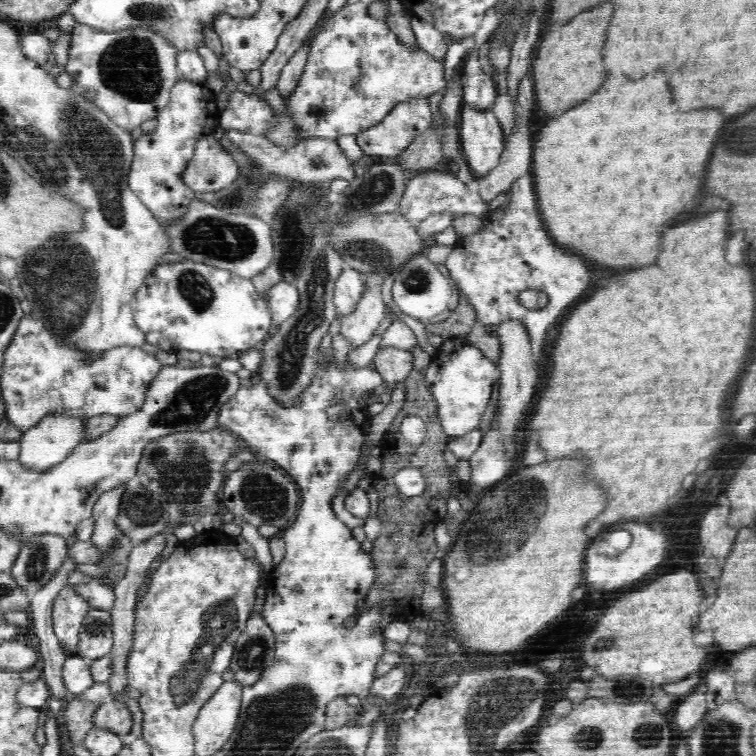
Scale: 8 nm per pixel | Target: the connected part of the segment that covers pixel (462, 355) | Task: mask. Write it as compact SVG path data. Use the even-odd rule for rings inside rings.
M467 338L460 342L460 346L456 346L454 342L456 340L445 342L440 348L436 349L435 355L430 357L430 367L425 374L425 381L430 393L436 400L437 408L435 411L443 431L451 438L458 438L479 428L482 414L484 414L484 410L486 410L488 402L492 398L492 388L501 379L501 373L496 362L486 359L483 352L472 346Z

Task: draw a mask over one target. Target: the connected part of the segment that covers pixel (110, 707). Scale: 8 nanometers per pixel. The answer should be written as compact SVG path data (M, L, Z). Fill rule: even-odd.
M110 700L99 704L96 714L94 714L94 727L109 729L113 733L128 734L132 728L132 713L122 701Z

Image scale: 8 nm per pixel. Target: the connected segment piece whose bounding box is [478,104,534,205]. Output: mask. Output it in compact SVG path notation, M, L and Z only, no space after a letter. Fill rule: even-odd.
M518 104L515 106L515 113L515 127L505 144L498 166L488 175L478 178L481 197L486 205L489 205L498 193L509 190L519 176L531 170L534 142L528 129L529 113L522 110Z

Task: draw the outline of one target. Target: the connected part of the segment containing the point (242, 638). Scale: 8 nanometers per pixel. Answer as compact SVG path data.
M252 615L247 620L244 632L238 637L235 644L234 656L229 669L234 672L231 678L236 683L242 684L244 687L252 686L263 673L275 661L275 634L274 631L267 626L267 622L261 615Z

